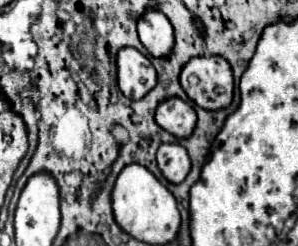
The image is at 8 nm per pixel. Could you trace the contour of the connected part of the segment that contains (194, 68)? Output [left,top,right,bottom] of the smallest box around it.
[179,55,233,109]

